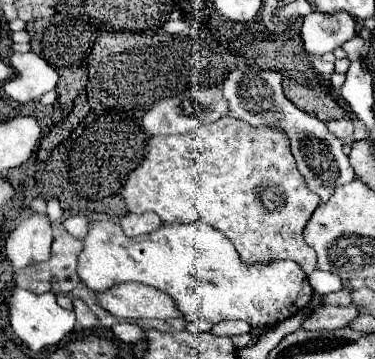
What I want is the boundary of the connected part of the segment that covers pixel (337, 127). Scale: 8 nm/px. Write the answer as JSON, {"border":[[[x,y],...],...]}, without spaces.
{"border":[[[334,119],[334,121],[326,121],[326,127],[330,129],[332,135],[336,135],[338,139],[346,139],[352,135],[354,125],[350,119]]]}

